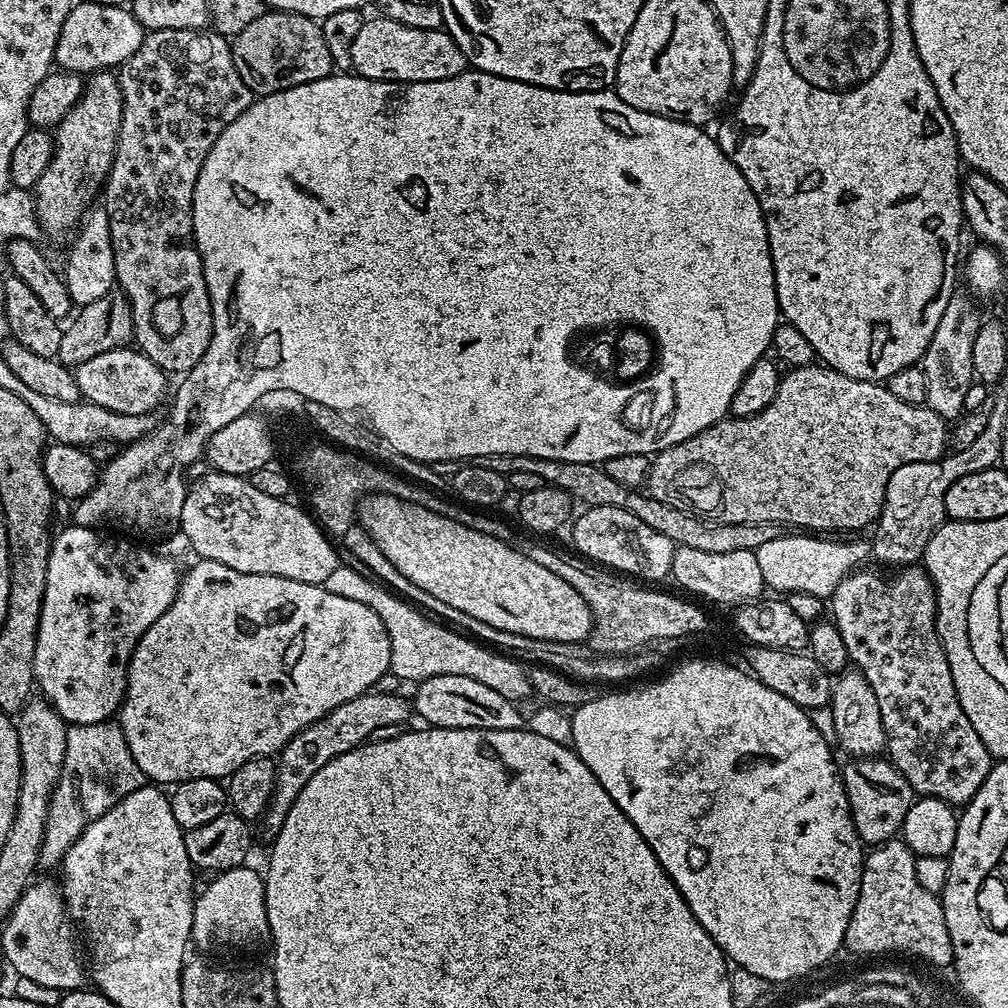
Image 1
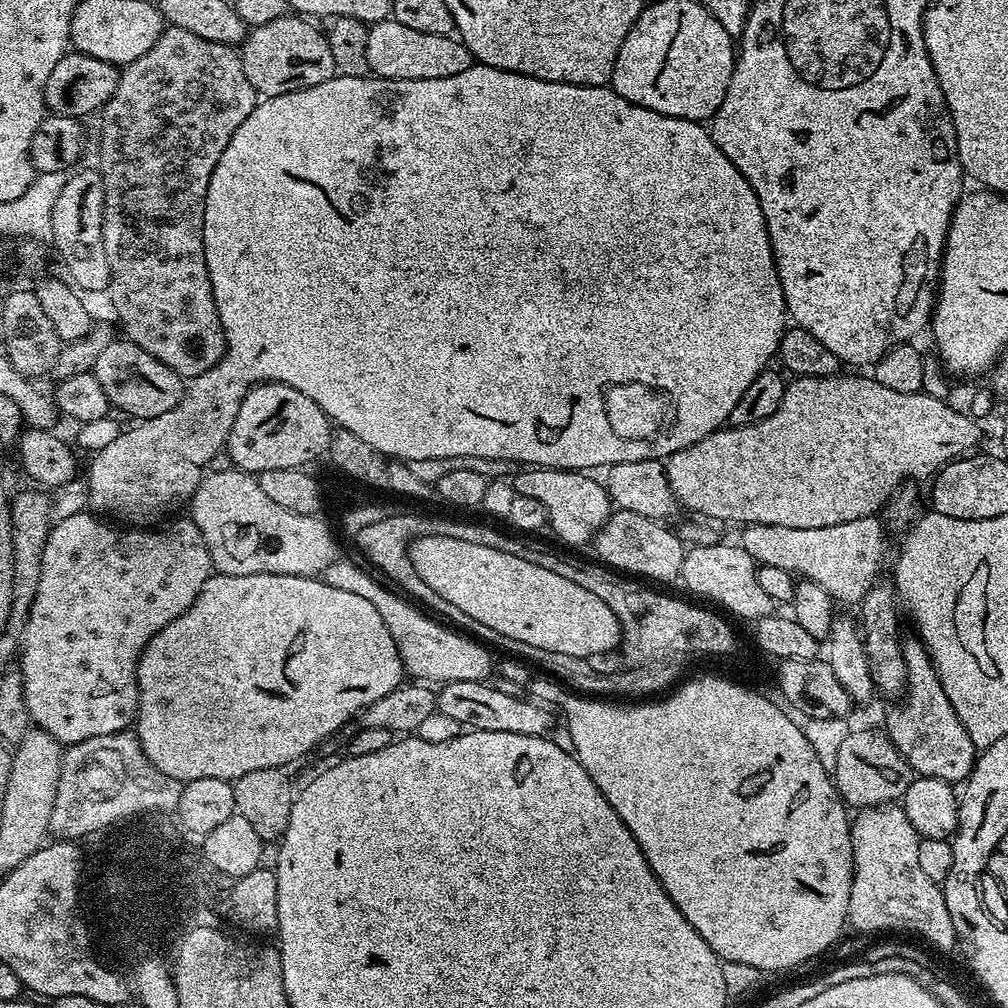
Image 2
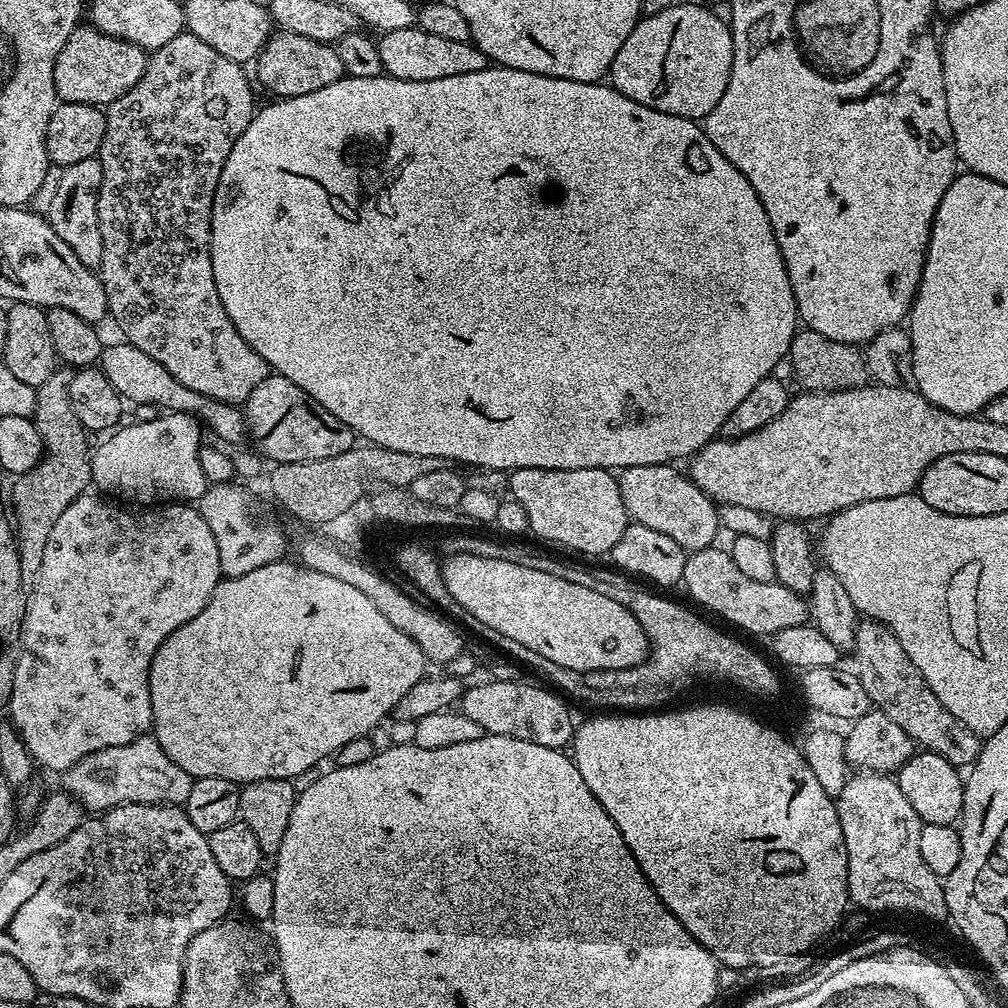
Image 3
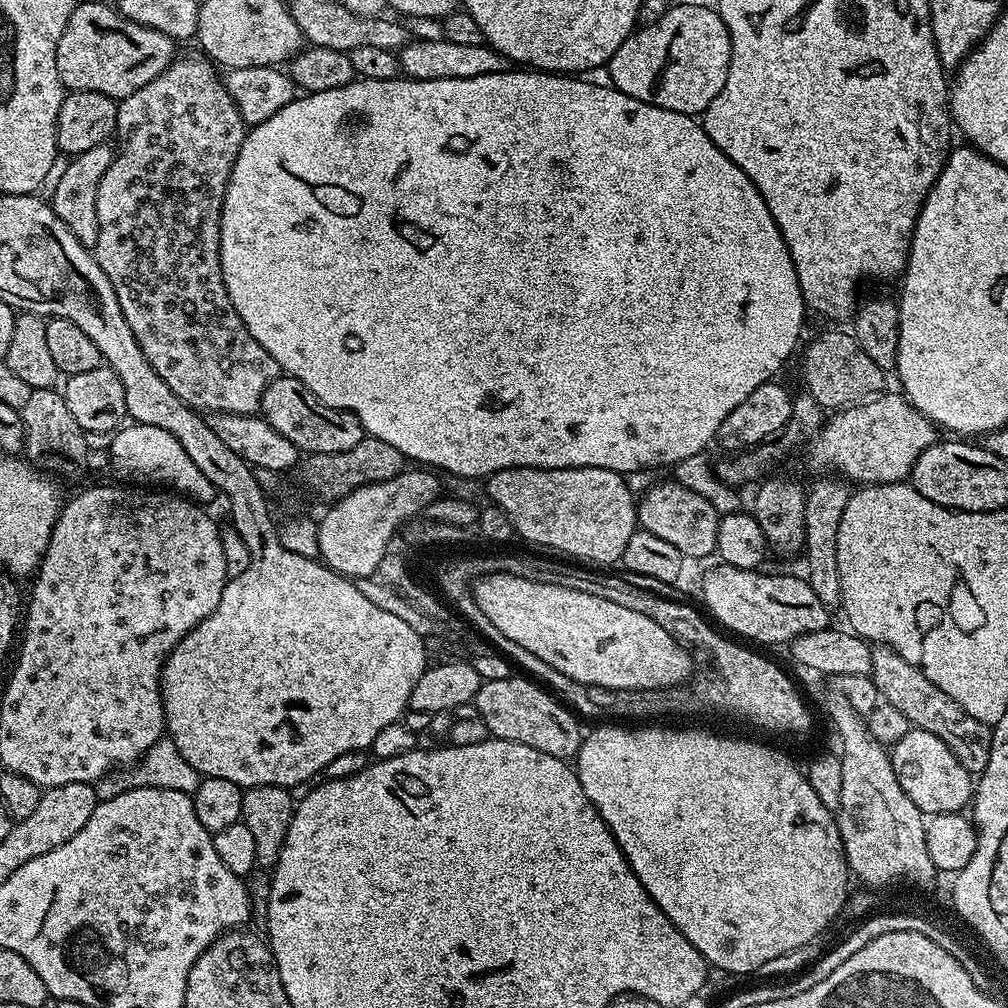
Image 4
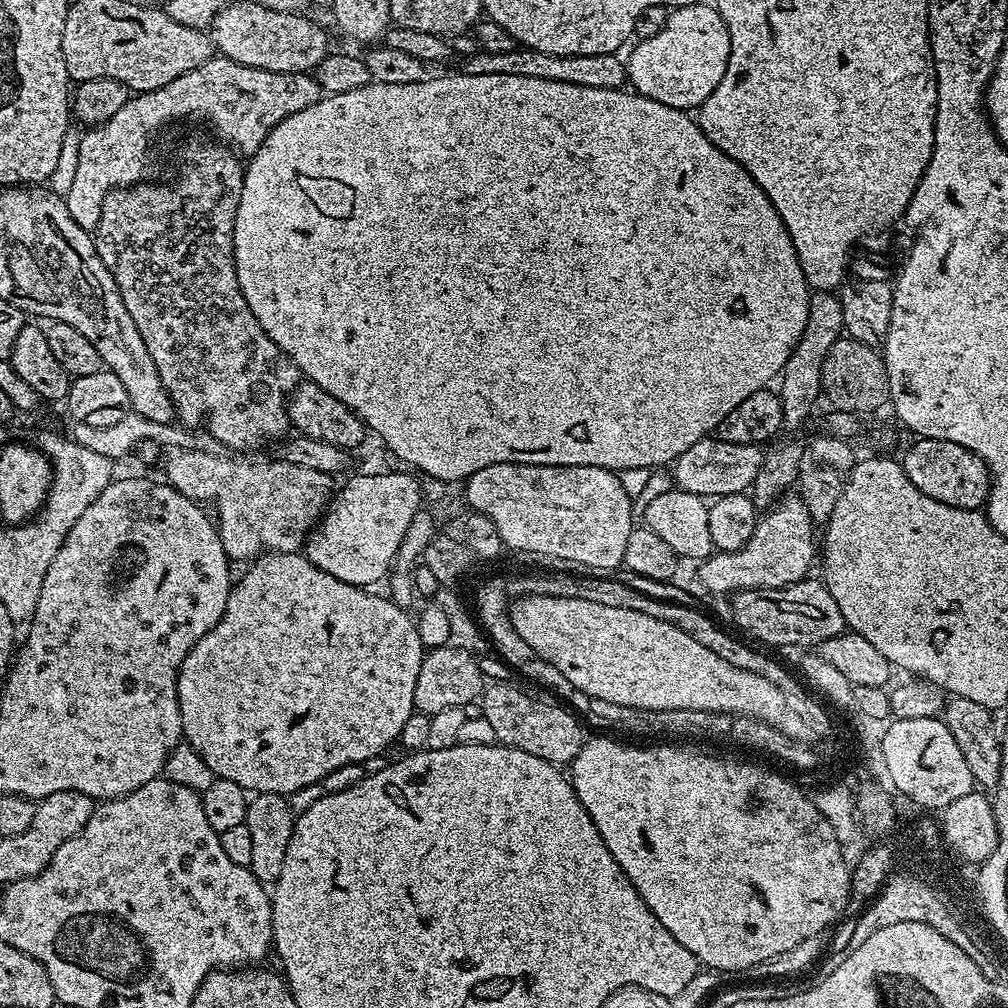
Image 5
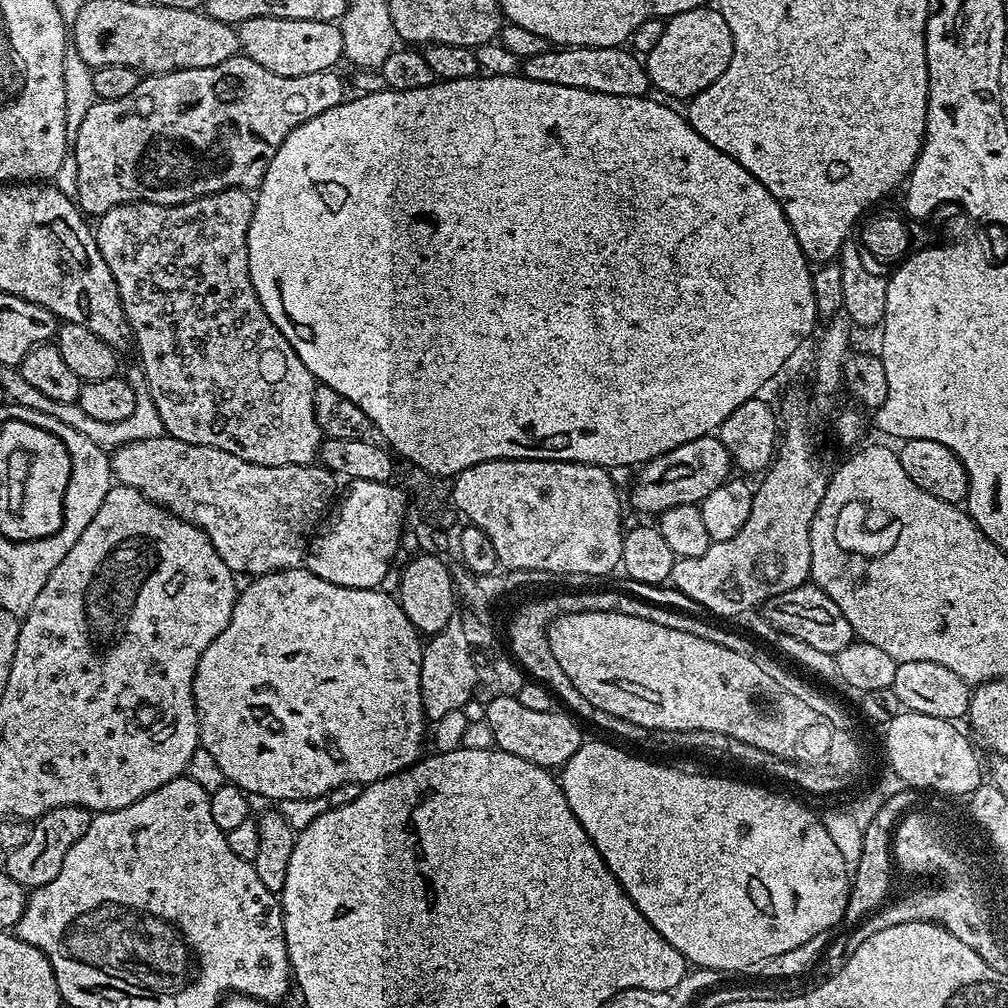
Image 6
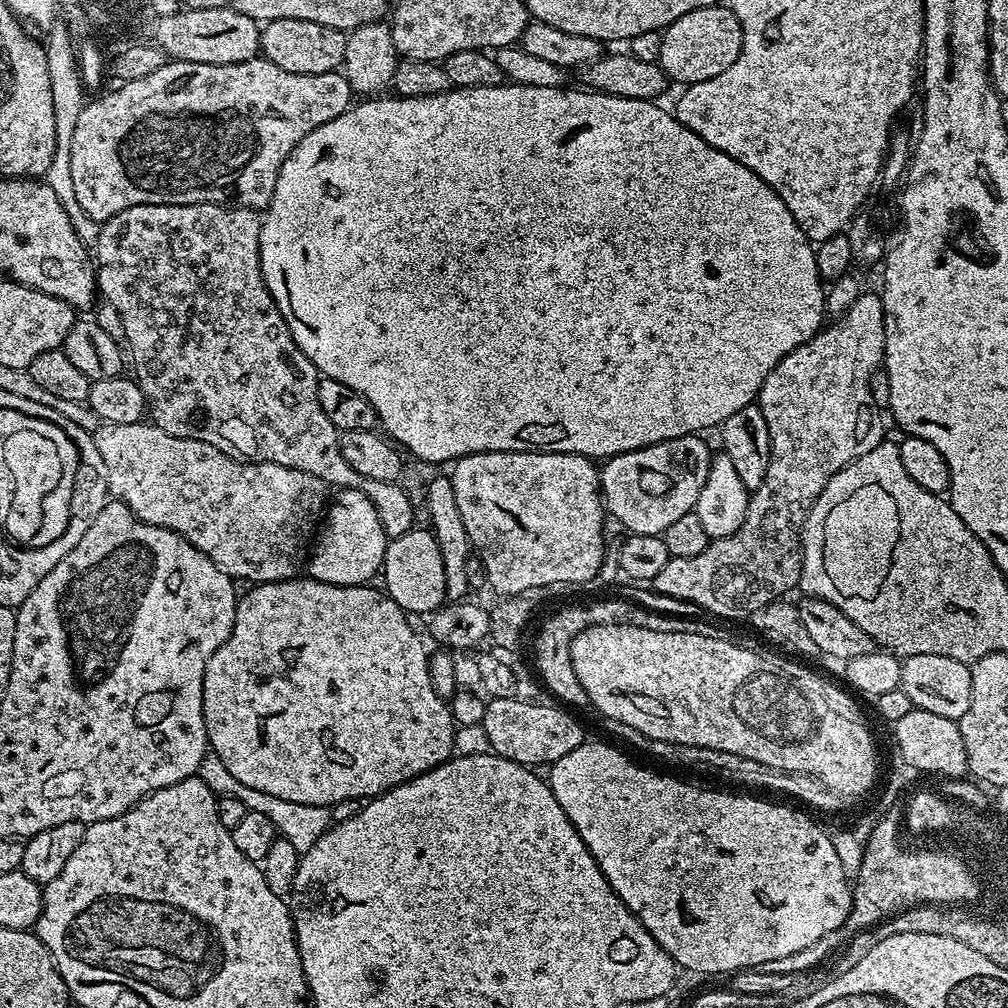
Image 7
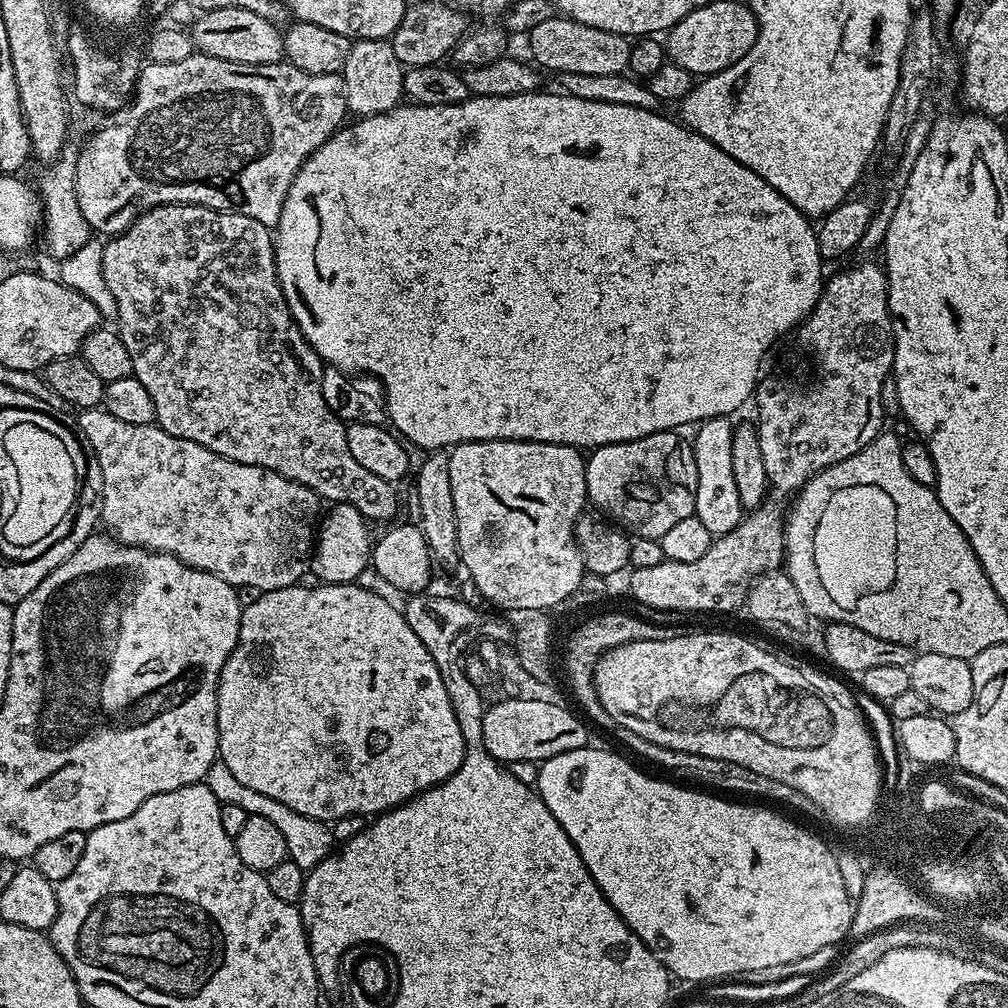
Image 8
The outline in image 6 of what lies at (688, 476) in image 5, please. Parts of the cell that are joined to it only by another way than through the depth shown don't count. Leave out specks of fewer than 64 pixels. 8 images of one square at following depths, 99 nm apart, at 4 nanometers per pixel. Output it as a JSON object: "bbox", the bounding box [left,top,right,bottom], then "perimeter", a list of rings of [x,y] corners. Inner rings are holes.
{"bbox":[630,435,733,516],"perimeter":[[[717,435],[696,438],[664,455],[652,457],[643,465],[632,486],[630,500],[636,509],[653,516],[672,506],[697,505],[731,477],[733,466],[732,456]]]}

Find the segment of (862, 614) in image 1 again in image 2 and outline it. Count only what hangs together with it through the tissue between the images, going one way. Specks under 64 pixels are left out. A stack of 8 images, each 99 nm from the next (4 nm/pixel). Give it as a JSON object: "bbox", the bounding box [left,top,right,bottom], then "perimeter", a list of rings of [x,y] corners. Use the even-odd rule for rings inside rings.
{"bbox":[886,638,978,786],"perimeter":[[[919,638],[911,639],[903,641],[908,675],[906,691],[902,696],[904,705],[889,710],[886,731],[916,776],[938,778],[956,786],[959,780],[960,783],[967,781],[972,773],[978,749],[970,734],[966,734],[954,706],[950,706],[950,698],[946,698],[946,690],[942,688],[940,675],[932,665],[932,657]]]}

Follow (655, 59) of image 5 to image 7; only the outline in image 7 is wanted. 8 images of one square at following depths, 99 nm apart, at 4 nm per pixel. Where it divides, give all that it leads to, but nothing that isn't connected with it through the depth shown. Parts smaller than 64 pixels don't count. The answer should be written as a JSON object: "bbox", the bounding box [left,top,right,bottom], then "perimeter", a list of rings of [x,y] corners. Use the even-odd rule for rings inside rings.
{"bbox":[658,2,742,86],"perimeter":[[[716,2],[709,8],[699,8],[690,10],[690,14],[682,14],[682,18],[678,18],[671,26],[663,29],[662,33],[661,54],[658,61],[660,69],[666,73],[669,81],[676,83],[677,80],[680,86],[699,85],[706,82],[706,78],[714,78],[722,74],[722,70],[726,70],[726,66],[730,66],[730,62],[734,62],[734,58],[738,58],[742,50],[742,26],[738,18],[731,8],[727,6],[719,8],[719,3]]]}

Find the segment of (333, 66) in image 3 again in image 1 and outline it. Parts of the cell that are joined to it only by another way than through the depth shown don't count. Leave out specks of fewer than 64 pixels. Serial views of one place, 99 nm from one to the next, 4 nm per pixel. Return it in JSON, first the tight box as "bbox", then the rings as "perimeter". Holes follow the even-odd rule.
{"bbox":[232,11,333,96],"perimeter":[[[265,11],[232,40],[232,57],[242,80],[258,96],[280,93],[333,73],[330,50],[319,21],[293,12]]]}

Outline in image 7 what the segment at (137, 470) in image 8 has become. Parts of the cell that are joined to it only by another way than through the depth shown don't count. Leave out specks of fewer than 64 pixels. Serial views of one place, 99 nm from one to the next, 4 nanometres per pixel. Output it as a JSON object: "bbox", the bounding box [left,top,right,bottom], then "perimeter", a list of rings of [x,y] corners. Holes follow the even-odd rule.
{"bbox":[94,422,330,585],"perimeter":[[[151,422],[101,423],[94,439],[98,454],[102,454],[102,462],[106,462],[109,493],[130,506],[132,513],[142,522],[177,532],[202,550],[202,554],[206,554],[206,558],[210,558],[210,562],[214,562],[214,566],[232,577],[233,581],[252,580],[248,582],[258,585],[291,580],[301,575],[300,567],[303,569],[309,559],[314,533],[330,500],[329,485],[324,484],[322,478],[277,464],[238,460],[222,454],[222,450],[206,442],[166,434],[166,430]]]}

